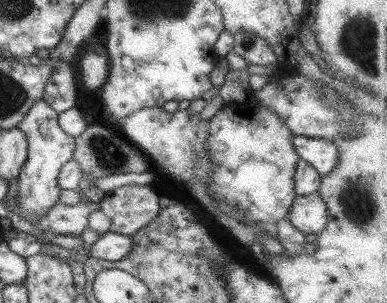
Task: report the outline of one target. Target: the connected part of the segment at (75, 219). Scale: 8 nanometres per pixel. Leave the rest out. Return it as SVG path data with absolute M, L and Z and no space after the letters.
M57 202L49 213L37 222L37 229L41 228L46 233L57 235L80 235L83 227L87 226L89 215L100 209L99 204L93 202L79 202L70 206Z

